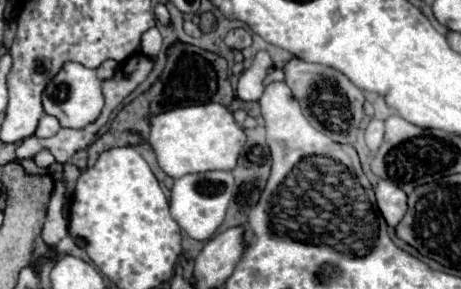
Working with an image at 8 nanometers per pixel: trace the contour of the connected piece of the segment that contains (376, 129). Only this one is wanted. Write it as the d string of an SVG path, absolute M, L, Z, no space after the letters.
M372 119L364 131L364 137L366 137L366 145L370 151L378 151L378 145L382 143L382 137L384 137L384 121L378 121L378 119Z

